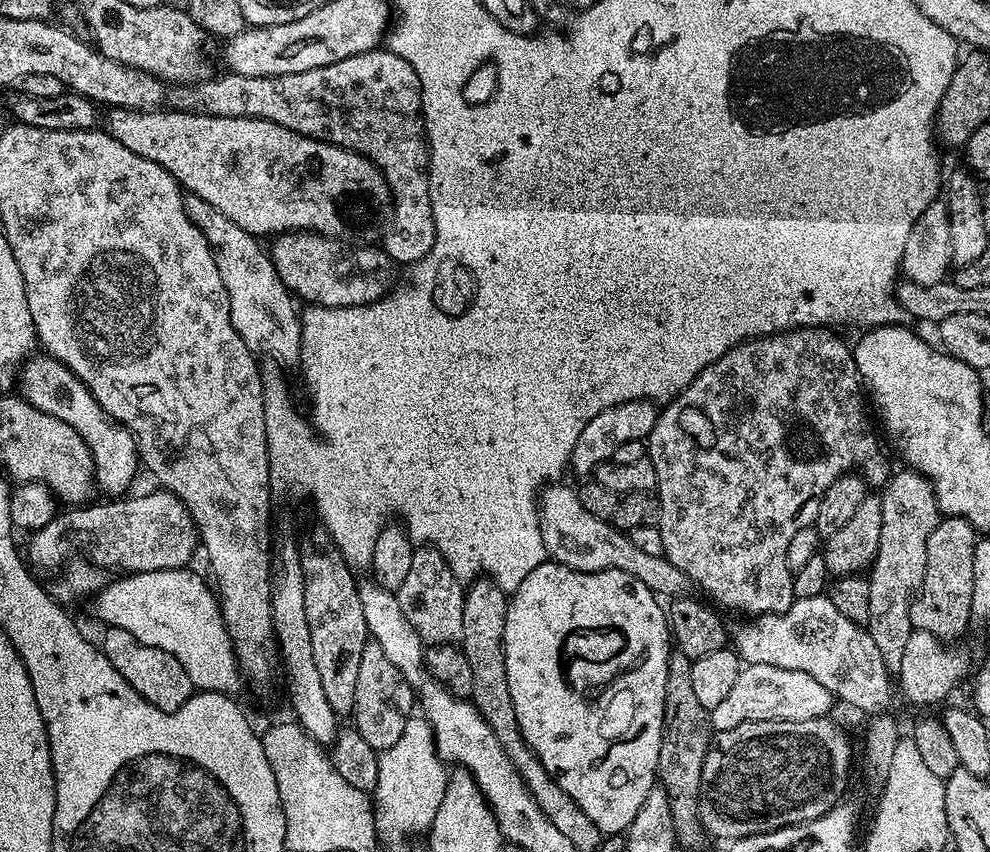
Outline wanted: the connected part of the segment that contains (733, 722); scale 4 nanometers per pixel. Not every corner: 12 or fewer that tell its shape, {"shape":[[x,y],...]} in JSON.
{"shape":[[741,667],[710,710],[716,732],[742,722],[806,722],[834,697],[818,678]]}

